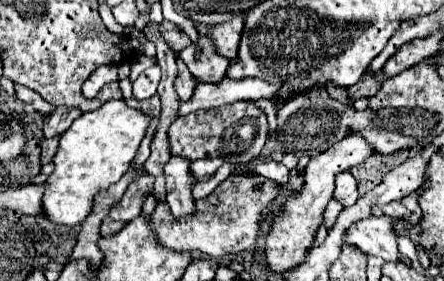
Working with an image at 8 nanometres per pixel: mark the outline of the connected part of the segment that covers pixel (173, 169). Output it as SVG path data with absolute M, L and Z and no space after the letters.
M173 156L165 164L165 176L167 176L167 204L175 218L191 214L195 210L193 204L193 174L191 174L191 162L183 156Z

